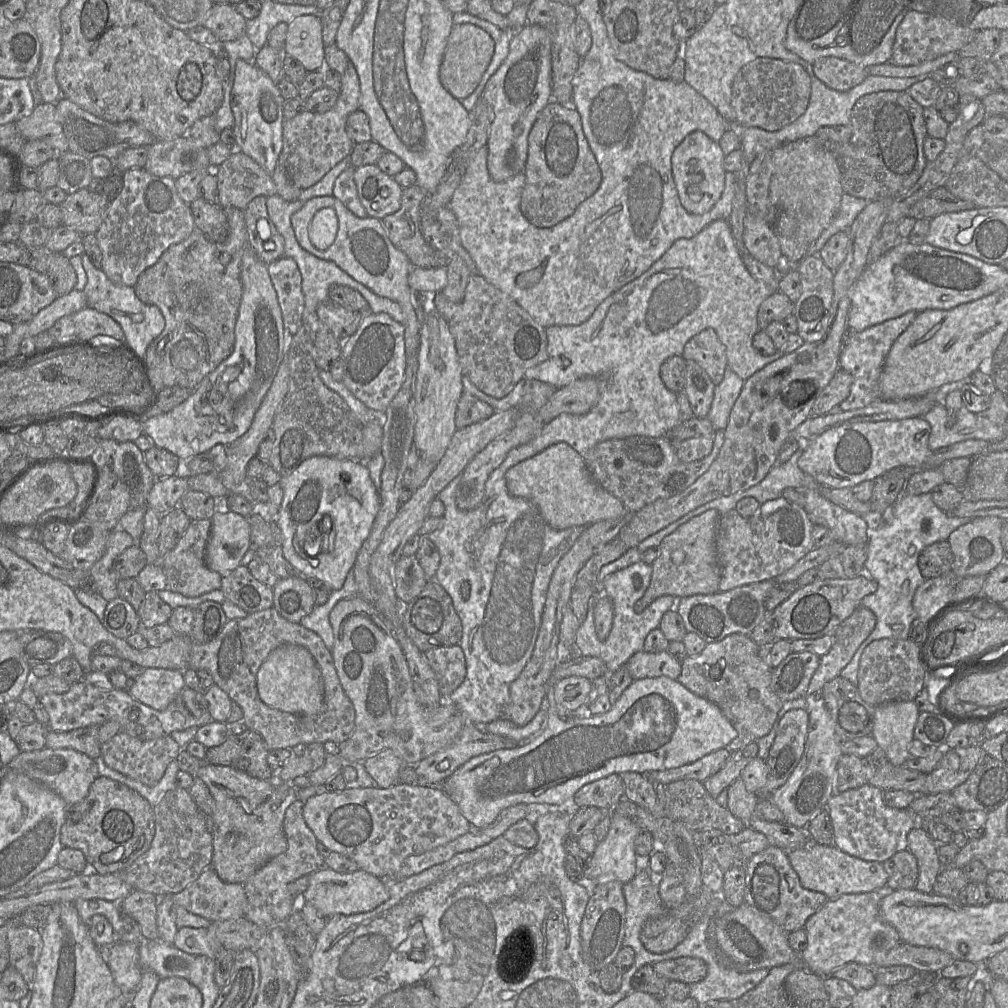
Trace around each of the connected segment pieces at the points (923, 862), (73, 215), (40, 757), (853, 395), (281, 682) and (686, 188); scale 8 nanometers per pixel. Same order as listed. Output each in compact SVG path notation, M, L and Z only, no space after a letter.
M918 825L907 836L907 850L916 857L918 863L918 878L914 888L919 892L933 893L934 883L942 870L938 845Z
M82 188L68 194L60 204L62 224L82 236L99 229L109 200L102 194Z
M45 747L36 751L21 751L5 768L20 772L45 785L58 794L67 806L83 800L87 796L91 784L99 777L96 760L69 748Z
M909 311L900 317L886 320L861 332L848 331L839 355L839 367L853 376L853 383L849 396L838 405L842 411L863 408L876 400L883 400L879 379L884 362L893 343L913 322L917 314L916 311Z
M282 644L268 655L257 672L257 690L262 702L284 712L313 715L323 706L320 668L310 651L300 645Z
M702 131L687 135L671 156L673 180L682 206L689 213L702 215L720 199L725 186L725 155L718 142Z

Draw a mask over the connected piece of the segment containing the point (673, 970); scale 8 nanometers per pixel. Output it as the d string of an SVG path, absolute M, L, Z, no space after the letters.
M680 957L653 964L657 974L668 980L692 984L703 980L708 972L707 964L700 958Z

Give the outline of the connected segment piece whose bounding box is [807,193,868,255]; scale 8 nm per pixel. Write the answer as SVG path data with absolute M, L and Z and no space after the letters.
M843 194L840 209L832 223L821 233L807 251L807 255L817 255L831 236L840 231L848 231L867 201L849 194Z

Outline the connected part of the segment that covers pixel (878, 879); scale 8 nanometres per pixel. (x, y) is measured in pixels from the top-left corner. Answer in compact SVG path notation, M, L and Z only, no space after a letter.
M812 841L805 847L786 852L801 885L805 889L823 893L828 899L845 894L886 890L888 875L880 862L865 861L841 851L834 845L820 845Z

